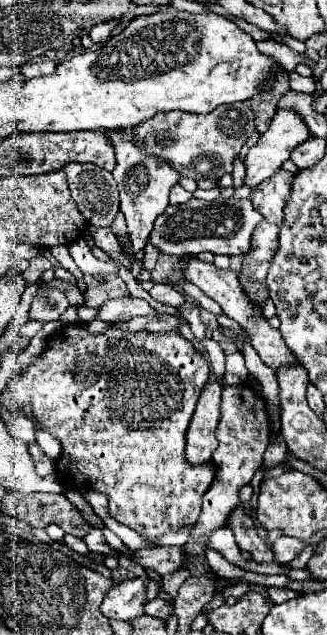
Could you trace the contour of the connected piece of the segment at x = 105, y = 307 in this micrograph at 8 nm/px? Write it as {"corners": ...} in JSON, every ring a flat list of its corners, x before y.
{"corners":[[120,297,120,299,108,299,98,307,98,319,106,323,118,323,128,321,134,315,156,315,156,311,150,307,148,301,138,297]]}

